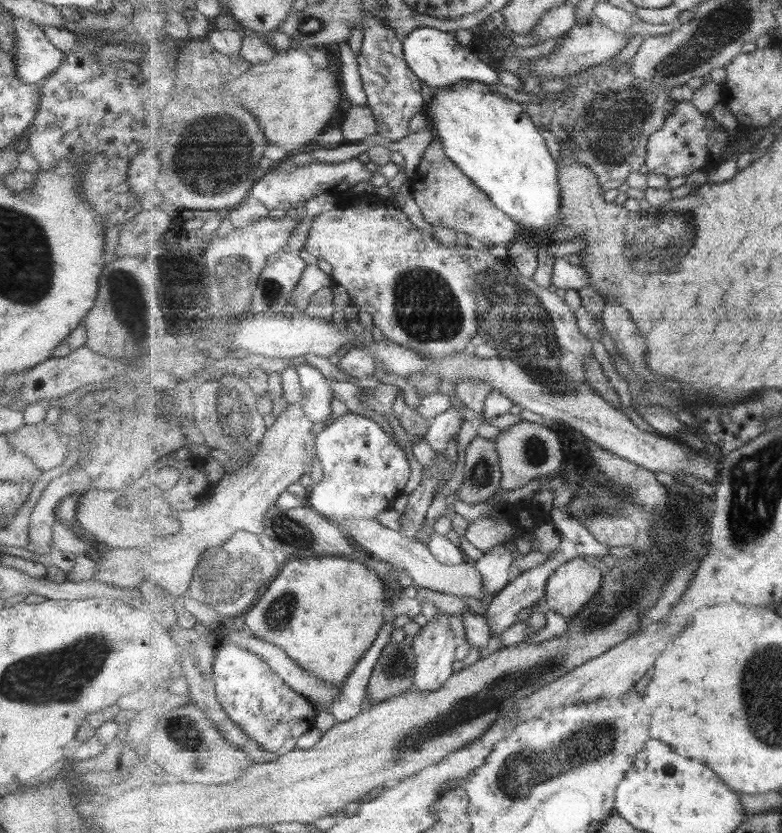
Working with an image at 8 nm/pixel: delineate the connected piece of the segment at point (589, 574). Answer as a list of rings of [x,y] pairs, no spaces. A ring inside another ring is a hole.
[[[581,557],[558,566],[551,574],[543,598],[545,610],[575,618],[598,596],[605,573]]]

